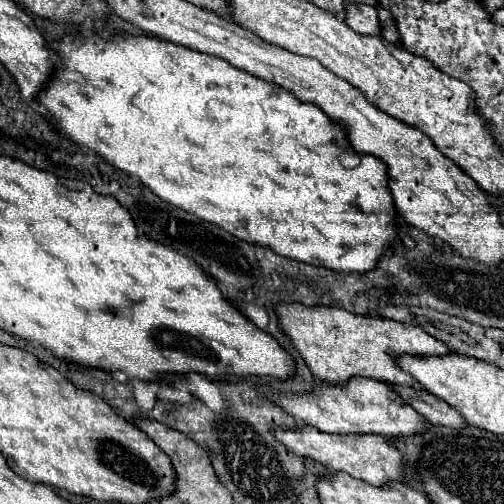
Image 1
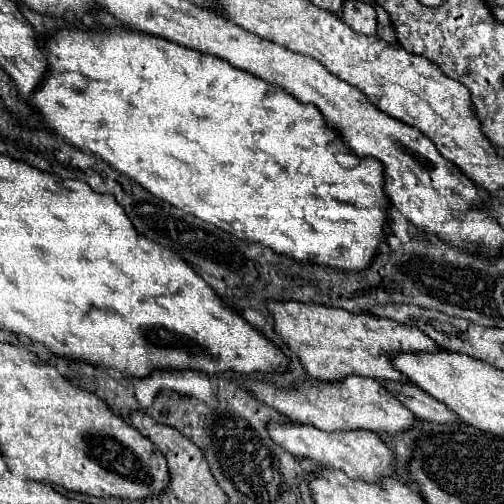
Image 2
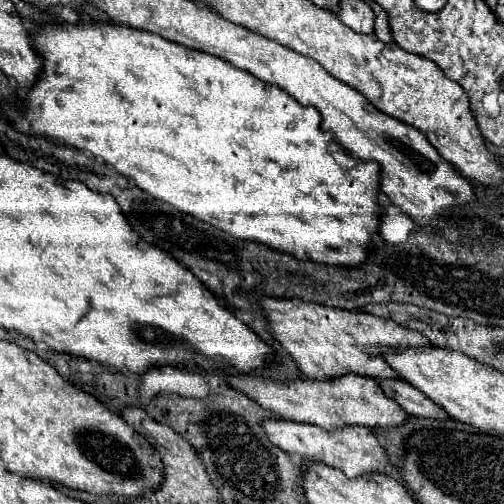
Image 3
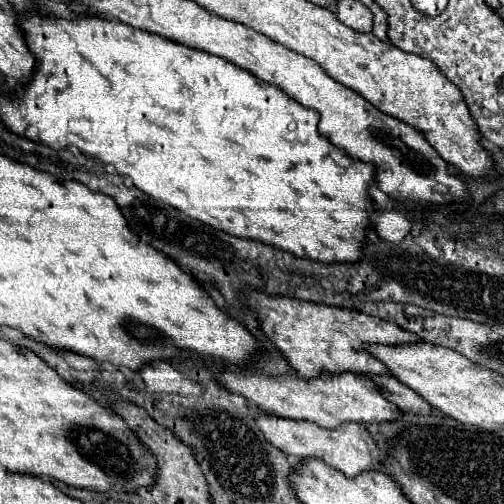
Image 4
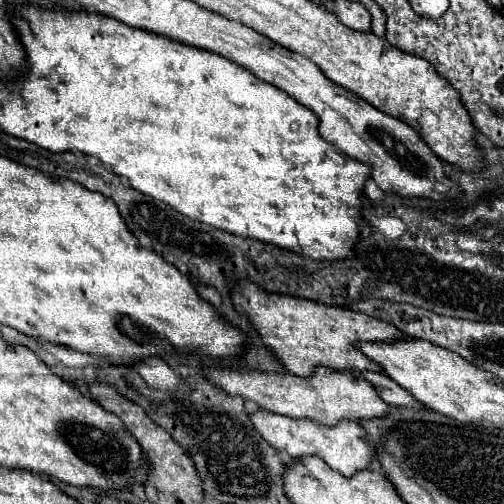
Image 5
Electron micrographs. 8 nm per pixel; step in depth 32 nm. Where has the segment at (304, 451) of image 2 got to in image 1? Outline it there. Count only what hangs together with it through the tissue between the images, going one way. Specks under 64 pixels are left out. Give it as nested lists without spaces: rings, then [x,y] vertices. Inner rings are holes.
[[[314,426],[304,428],[274,428],[274,438],[284,444],[296,456],[312,458],[324,464],[328,470],[342,470],[352,478],[360,478],[368,484],[382,486],[386,480],[402,480],[402,454],[386,442],[386,438],[376,434],[324,434]]]

